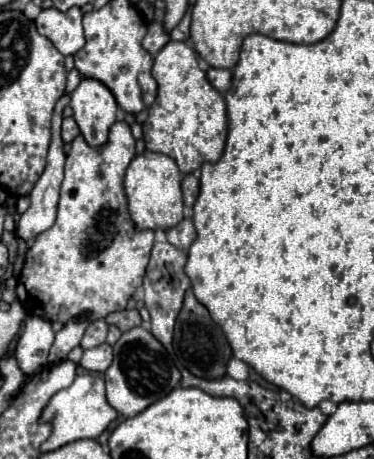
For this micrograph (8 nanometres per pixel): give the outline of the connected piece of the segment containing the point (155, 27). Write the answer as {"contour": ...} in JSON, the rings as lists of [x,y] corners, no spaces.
{"contour":[[[153,21],[149,23],[149,31],[143,39],[143,47],[151,53],[151,55],[157,55],[165,43],[169,43],[169,33],[163,29],[163,23],[161,21]]]}

